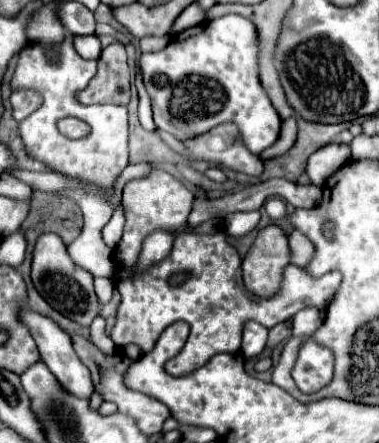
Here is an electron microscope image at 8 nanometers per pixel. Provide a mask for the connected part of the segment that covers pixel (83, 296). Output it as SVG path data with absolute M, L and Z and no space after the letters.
M42 233L36 239L34 251L32 251L32 283L38 289L38 293L62 315L66 315L68 319L76 321L78 325L90 325L92 319L98 315L100 305L94 293L94 285L92 285L94 277L92 273L88 273L86 269L78 267L68 251L66 251L66 243L56 235L56 233Z

